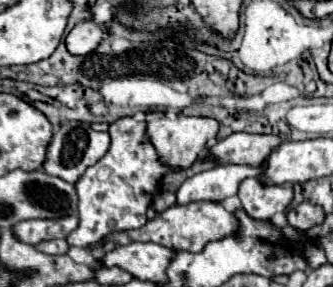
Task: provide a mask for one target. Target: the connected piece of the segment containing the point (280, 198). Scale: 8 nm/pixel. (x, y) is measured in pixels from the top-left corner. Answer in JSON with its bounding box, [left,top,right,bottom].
[237,178,293,220]

